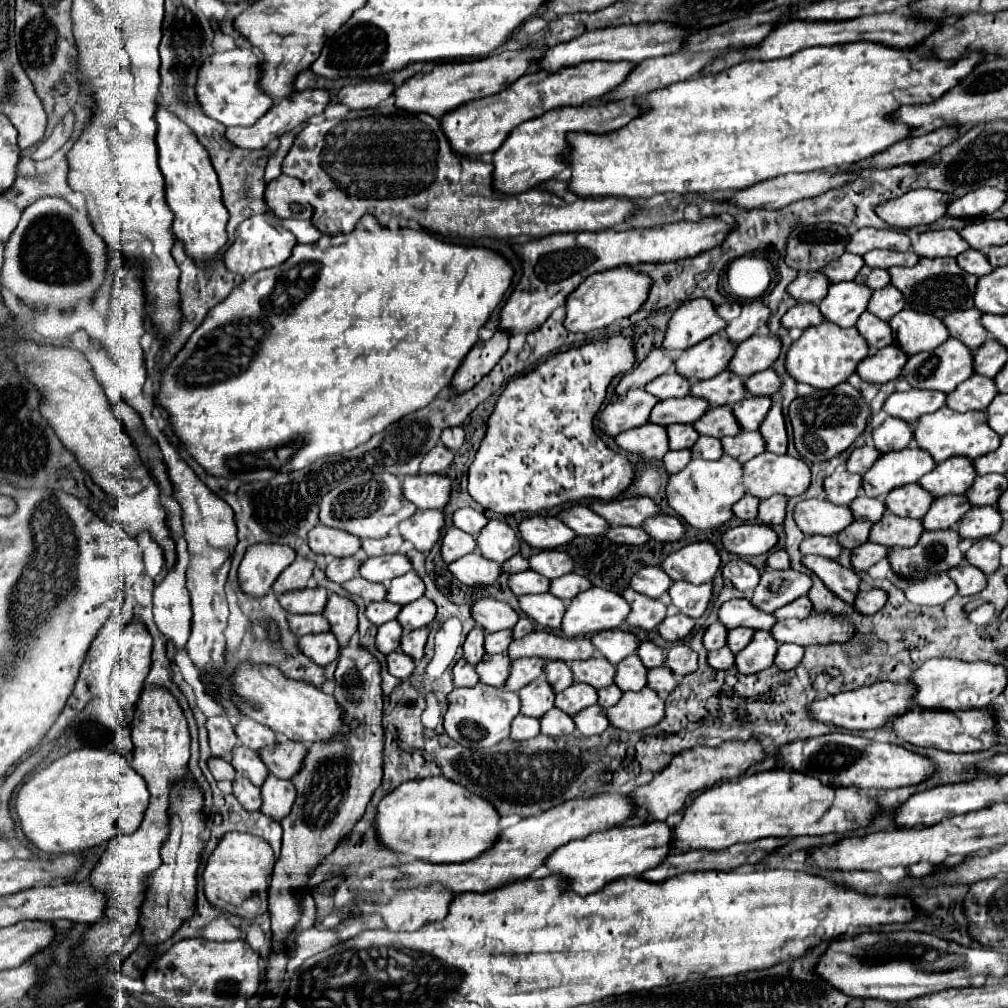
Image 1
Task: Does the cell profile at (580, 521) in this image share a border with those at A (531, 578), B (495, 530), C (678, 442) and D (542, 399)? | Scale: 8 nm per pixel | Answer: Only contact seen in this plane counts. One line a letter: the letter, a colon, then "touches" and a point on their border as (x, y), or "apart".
A: apart
B: apart
C: apart
D: touches (578, 502)

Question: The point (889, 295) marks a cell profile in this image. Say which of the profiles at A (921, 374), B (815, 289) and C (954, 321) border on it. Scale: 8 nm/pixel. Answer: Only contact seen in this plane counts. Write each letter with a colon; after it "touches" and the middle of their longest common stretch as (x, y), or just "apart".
A: apart
B: apart
C: apart

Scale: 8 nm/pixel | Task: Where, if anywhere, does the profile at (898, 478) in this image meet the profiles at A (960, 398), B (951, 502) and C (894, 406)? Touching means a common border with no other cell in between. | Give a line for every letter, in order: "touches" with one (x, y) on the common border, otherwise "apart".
A: apart
B: apart
C: apart

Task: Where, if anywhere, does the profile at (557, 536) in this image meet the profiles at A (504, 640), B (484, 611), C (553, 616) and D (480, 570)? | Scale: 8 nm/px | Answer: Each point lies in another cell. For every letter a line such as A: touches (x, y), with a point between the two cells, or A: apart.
A: apart
B: apart
C: apart
D: apart

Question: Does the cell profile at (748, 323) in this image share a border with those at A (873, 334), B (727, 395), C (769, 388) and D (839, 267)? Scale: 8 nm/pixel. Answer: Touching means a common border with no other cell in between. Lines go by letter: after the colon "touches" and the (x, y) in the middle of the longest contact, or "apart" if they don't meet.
A: apart
B: apart
C: apart
D: apart

